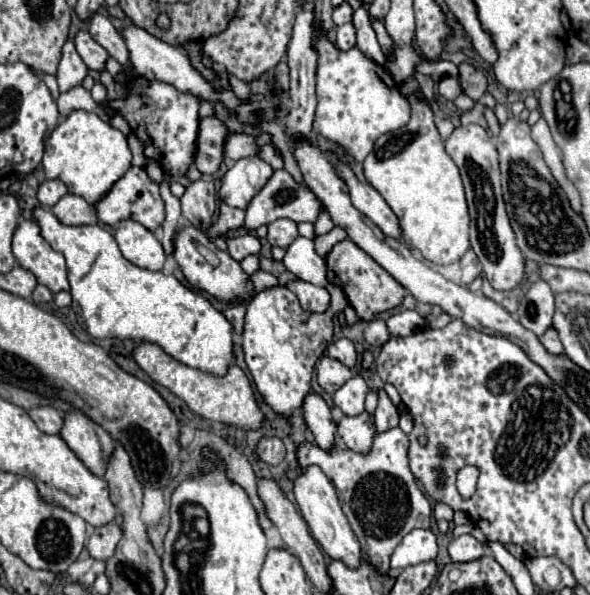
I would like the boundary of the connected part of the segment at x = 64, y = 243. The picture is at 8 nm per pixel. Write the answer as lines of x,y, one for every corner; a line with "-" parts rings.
35,208
35,220
41,226
43,238
51,244
53,250
61,252
67,262
67,278
71,284
71,310
77,314
83,328
93,334
93,338
119,338
135,342
157,344
171,358
179,360
185,366
209,372
213,376
225,376
229,366
235,362
233,356
233,326
231,322
199,292
183,286
175,276
165,276
163,272
151,272
139,268
125,260
117,248
115,238
101,226
65,226
61,224
51,210

